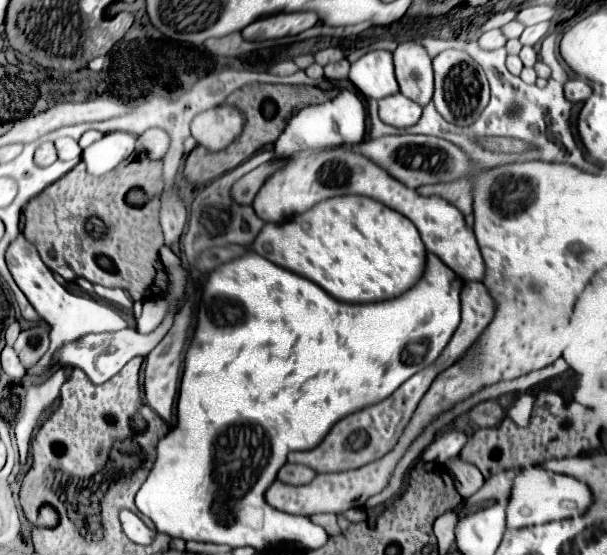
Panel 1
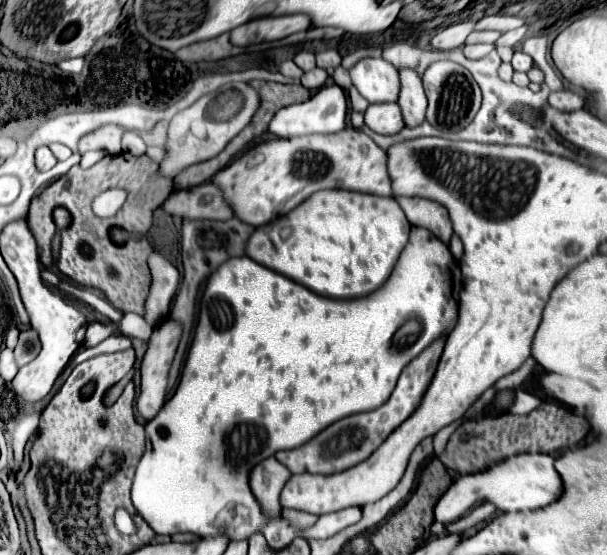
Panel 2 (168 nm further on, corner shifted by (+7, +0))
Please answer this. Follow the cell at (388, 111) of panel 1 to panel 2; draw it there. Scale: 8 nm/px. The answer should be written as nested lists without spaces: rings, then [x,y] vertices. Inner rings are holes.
[[[371,104],[365,112],[365,124],[377,134],[397,134],[403,130],[403,116],[399,104]]]

